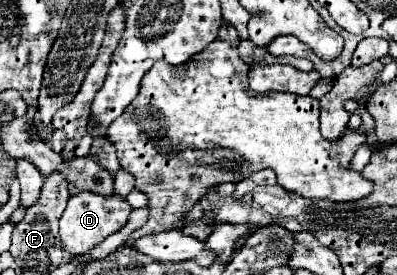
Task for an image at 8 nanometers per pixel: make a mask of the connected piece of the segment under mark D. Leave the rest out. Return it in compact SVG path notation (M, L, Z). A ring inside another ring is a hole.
M77 193L69 199L61 219L59 219L59 237L61 243L67 247L67 251L71 255L83 255L89 249L93 249L95 245L99 245L105 237L109 237L111 233L119 231L127 219L129 219L131 207L127 201L123 201L119 195L111 195L111 197L101 197L95 193Z

